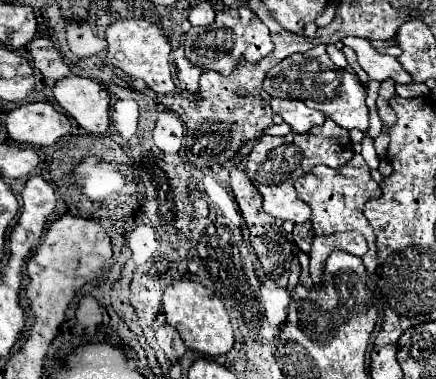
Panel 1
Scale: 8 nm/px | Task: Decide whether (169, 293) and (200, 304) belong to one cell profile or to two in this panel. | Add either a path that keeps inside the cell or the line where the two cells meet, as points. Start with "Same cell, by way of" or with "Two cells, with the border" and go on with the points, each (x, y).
Same cell, by way of (197, 299)

